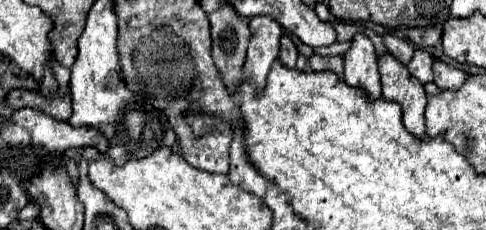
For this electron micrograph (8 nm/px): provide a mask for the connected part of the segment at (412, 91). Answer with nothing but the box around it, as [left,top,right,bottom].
[379,54,427,140]

